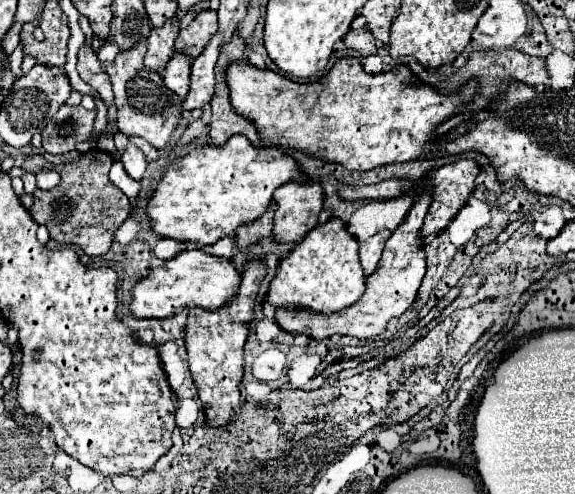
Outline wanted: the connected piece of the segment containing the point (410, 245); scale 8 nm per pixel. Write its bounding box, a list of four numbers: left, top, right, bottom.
[276,191,430,341]

